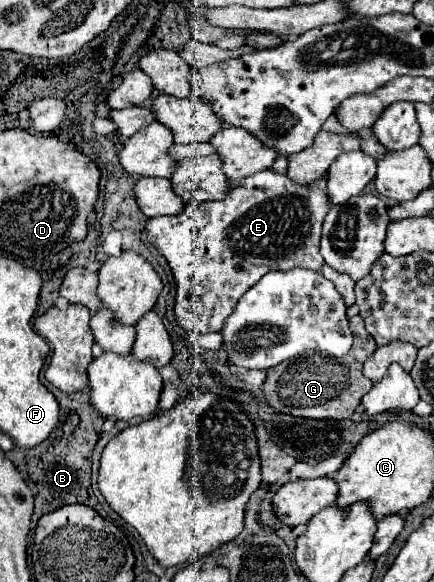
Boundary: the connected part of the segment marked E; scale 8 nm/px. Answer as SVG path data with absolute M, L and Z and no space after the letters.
M267 169L239 181L233 189L229 189L225 199L203 203L191 201L179 215L147 219L145 231L151 237L153 247L167 259L177 285L173 307L177 325L195 333L219 331L241 295L245 295L245 291L251 289L265 273L293 267L321 271L323 257L319 253L319 239L329 207L331 203L323 189L315 185L295 185L289 177Z

